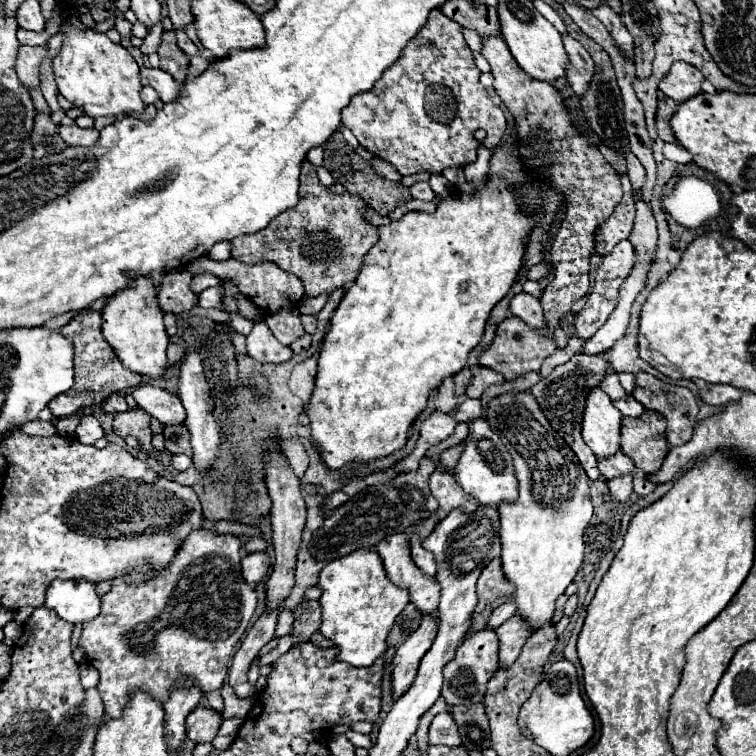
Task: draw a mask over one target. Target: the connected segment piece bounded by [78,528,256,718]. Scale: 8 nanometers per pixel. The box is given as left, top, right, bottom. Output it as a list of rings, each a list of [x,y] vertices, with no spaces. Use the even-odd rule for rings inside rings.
[[[202,528],[192,532],[182,542],[178,554],[168,564],[166,574],[152,578],[142,588],[128,586],[124,580],[112,582],[110,592],[102,596],[100,614],[82,624],[82,634],[78,640],[78,646],[84,650],[88,662],[100,672],[98,692],[110,718],[118,718],[124,712],[134,690],[142,690],[164,704],[180,678],[192,680],[192,684],[196,684],[204,696],[222,686],[234,646],[246,632],[256,610],[256,594],[240,574],[238,550],[240,540],[236,536],[214,534],[214,530]]]

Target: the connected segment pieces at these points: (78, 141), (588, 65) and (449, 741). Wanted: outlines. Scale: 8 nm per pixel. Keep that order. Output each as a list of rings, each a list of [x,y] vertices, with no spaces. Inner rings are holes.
[[[60,126],[58,128],[60,138],[68,144],[68,146],[92,146],[100,132],[96,128],[78,128],[78,126]]]
[[[564,34],[562,38],[564,38],[564,48],[568,52],[568,58],[570,58],[566,78],[568,78],[568,82],[576,94],[586,94],[588,84],[590,84],[592,74],[594,74],[594,62],[580,42],[576,42],[568,34]]]
[[[448,712],[434,716],[430,730],[428,730],[428,738],[430,738],[430,744],[444,744],[444,746],[458,746],[460,744],[458,726]]]

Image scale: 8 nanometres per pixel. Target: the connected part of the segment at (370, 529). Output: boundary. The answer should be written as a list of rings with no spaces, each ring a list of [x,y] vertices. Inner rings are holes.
[[[428,456],[420,460],[420,466],[416,472],[398,474],[392,482],[380,484],[380,486],[368,486],[366,490],[352,496],[346,504],[332,510],[322,528],[316,532],[314,542],[310,544],[312,556],[316,560],[334,560],[340,556],[346,556],[358,548],[374,548],[384,536],[398,534],[410,528],[412,524],[426,520],[432,516],[438,508],[438,502],[430,494],[428,478],[434,472],[436,462]]]

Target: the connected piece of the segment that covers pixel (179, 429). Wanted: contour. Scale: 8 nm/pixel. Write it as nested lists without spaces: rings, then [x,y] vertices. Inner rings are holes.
[[[184,424],[180,426],[166,426],[166,432],[164,432],[164,438],[166,438],[166,450],[172,452],[172,454],[192,454],[192,448],[190,448],[190,432]]]

